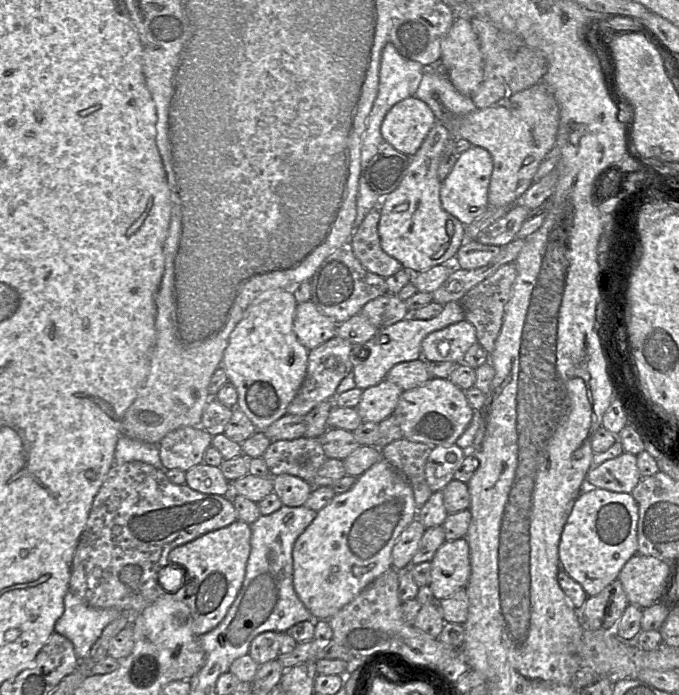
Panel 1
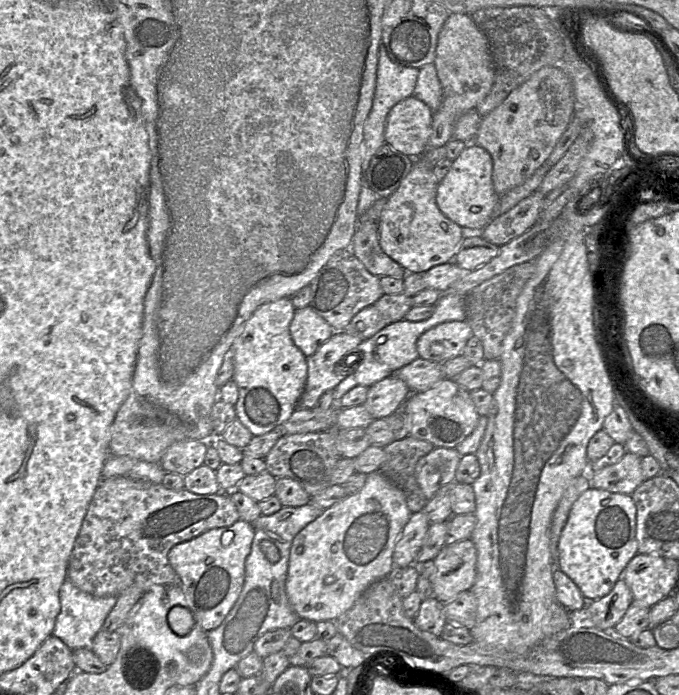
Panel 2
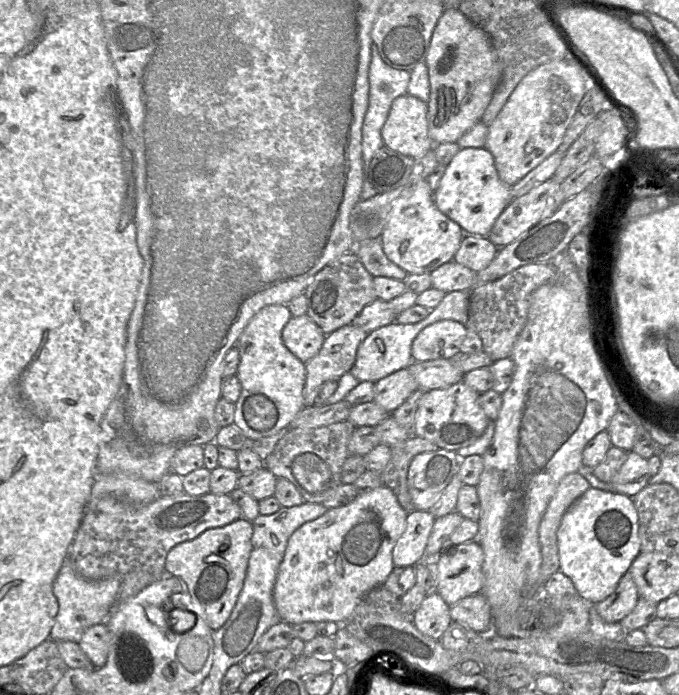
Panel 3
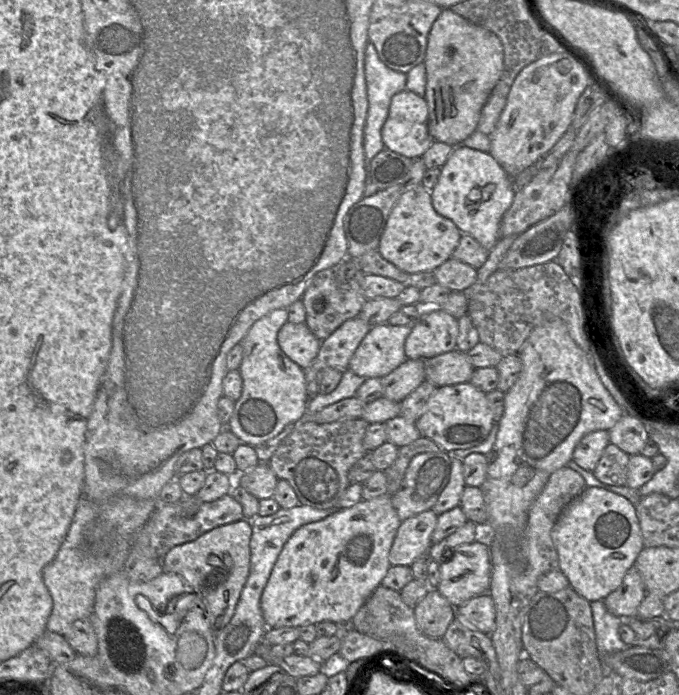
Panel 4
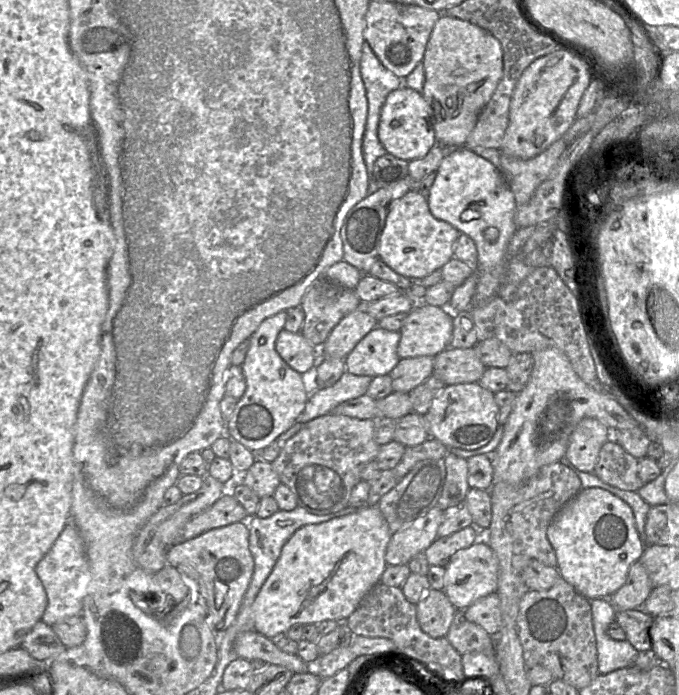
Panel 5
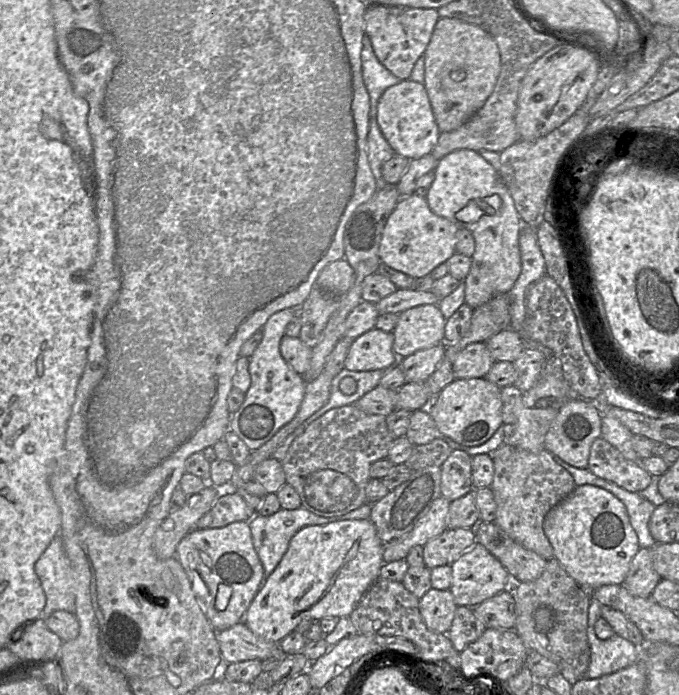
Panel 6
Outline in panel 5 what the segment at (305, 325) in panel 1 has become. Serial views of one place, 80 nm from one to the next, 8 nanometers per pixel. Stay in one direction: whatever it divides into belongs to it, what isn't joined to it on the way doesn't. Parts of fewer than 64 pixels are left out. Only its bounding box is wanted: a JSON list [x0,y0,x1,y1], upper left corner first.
[276,330,320,375]

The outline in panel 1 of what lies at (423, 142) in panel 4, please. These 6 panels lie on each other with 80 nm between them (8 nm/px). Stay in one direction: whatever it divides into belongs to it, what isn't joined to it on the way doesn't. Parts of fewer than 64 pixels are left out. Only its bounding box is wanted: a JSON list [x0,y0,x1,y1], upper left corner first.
[381,97,436,156]

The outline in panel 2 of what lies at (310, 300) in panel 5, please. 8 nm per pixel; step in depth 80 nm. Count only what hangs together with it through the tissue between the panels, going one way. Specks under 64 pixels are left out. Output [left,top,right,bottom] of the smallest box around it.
[310,247,383,331]

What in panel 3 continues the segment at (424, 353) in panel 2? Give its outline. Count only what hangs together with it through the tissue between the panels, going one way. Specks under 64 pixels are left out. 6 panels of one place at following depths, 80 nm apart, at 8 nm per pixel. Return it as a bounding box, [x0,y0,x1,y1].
[412,320,466,361]

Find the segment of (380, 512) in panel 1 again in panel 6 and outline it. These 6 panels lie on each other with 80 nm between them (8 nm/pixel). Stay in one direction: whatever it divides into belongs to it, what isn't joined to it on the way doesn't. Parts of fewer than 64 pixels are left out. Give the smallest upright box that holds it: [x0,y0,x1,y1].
[242,519,383,643]

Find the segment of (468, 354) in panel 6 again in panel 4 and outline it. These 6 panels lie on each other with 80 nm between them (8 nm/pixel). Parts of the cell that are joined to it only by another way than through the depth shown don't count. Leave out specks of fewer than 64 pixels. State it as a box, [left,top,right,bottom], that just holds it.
[424,349,474,387]

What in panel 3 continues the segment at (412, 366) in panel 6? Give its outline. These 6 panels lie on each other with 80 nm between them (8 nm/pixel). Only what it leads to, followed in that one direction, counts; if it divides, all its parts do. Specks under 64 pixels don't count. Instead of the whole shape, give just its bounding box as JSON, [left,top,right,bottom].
[373,368,417,414]

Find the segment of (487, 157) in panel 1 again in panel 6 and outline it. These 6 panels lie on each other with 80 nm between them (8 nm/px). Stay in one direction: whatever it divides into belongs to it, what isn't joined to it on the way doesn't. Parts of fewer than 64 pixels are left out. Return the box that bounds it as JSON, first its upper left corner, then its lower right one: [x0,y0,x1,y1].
[425,149,523,309]

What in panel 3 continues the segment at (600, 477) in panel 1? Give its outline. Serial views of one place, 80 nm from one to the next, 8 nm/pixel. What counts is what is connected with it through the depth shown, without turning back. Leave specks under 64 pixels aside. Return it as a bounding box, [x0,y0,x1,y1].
[605,451,650,497]

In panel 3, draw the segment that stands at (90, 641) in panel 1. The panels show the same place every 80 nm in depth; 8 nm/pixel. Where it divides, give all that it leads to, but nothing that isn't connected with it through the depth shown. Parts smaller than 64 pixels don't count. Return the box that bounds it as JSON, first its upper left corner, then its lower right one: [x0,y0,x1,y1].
[50,559,123,643]

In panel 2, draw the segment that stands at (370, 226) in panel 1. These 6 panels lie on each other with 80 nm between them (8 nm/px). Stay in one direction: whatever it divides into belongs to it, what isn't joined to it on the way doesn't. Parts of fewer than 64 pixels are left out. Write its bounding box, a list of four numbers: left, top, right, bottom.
[351,222,407,279]

